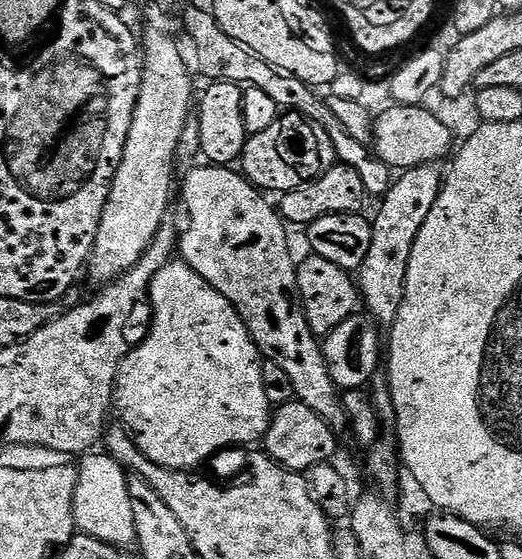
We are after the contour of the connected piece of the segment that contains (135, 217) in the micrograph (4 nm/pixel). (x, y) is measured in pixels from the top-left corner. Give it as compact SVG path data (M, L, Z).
M148 31L142 35L142 58L144 60L144 79L140 82L140 92L138 93L138 101L136 102L136 112L132 118L130 125L130 133L128 134L128 144L122 153L122 161L120 162L120 170L114 177L112 182L112 198L106 201L106 209L104 210L104 221L98 225L98 233L96 234L96 245L92 249L92 258L86 264L86 275L92 279L104 279L103 281L111 281L120 278L121 274L130 269L134 269L134 265L142 257L142 253L146 253L146 249L150 245L150 241L154 237L154 233L158 233L158 225L169 214L168 198L173 198L174 187L172 191L172 166L177 166L176 148L182 137L182 129L184 128L184 120L186 113L191 112L194 107L194 95L192 99L192 79L194 75L191 70L186 69L186 59L183 54L176 55L176 43L172 39L168 39L168 35L164 31Z

